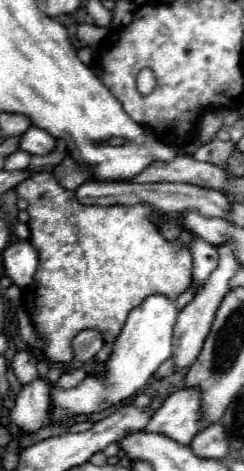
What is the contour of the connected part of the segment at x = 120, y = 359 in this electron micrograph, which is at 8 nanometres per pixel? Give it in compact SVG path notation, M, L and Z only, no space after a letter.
M156 293L146 297L136 309L128 313L126 325L116 339L116 347L106 361L104 375L88 375L80 385L68 391L52 389L52 421L68 423L76 415L92 415L104 411L106 407L130 399L138 393L140 387L148 381L148 377L172 355L172 341L174 341L174 325L178 319L176 301Z

